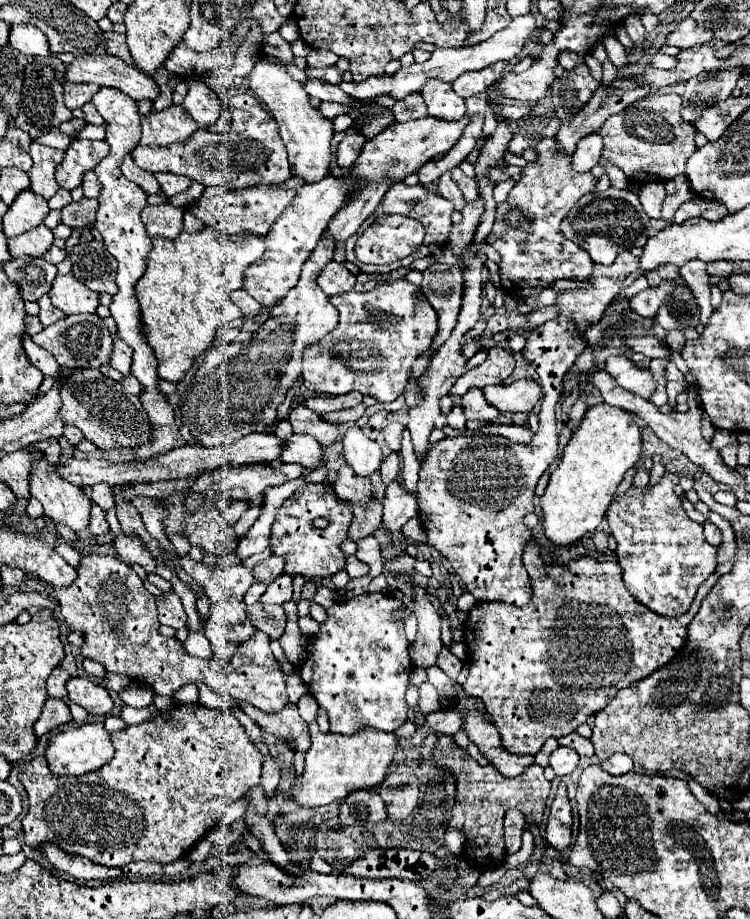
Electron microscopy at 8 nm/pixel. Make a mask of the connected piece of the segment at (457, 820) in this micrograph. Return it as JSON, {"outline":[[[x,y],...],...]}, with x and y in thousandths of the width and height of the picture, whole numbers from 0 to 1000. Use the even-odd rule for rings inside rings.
{"outline":[[[584,800],[581,813],[576,815],[576,830],[581,835],[592,835],[603,839],[608,848],[608,874],[603,878],[603,891],[597,893],[597,902],[616,904],[621,909],[621,933],[632,937],[643,948],[656,943],[661,939],[669,941],[675,935],[675,922],[672,922],[672,887],[677,880],[688,878],[701,887],[704,898],[720,898],[723,885],[728,878],[728,869],[733,865],[733,850],[725,848],[725,837],[715,830],[699,837],[691,845],[672,845],[661,835],[656,832],[640,832],[632,824],[627,824],[624,817],[613,815],[600,800]]]}

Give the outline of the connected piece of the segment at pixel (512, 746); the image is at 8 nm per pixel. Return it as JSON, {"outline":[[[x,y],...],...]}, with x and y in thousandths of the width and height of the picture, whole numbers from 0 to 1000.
{"outline":[[[707,588],[701,597],[699,597],[699,604],[696,604],[696,610],[704,619],[704,626],[707,626],[707,632],[709,632],[709,641],[712,641],[712,650],[704,658],[699,661],[680,661],[680,658],[667,658],[661,654],[656,656],[635,656],[632,663],[624,667],[624,674],[621,674],[621,680],[619,680],[619,697],[621,697],[621,704],[624,704],[624,717],[627,717],[627,732],[624,732],[624,739],[621,743],[616,745],[616,750],[624,754],[624,756],[632,756],[632,758],[640,758],[648,767],[648,774],[651,778],[656,780],[656,785],[661,787],[661,791],[667,791],[667,802],[672,806],[672,813],[680,817],[680,819],[688,819],[688,822],[712,822],[731,802],[749,802],[749,800],[757,800],[763,798],[773,787],[781,787],[781,782],[787,778],[792,778],[795,774],[805,771],[811,767],[811,763],[824,754],[824,750],[832,750],[832,748],[840,748],[845,741],[851,739],[859,739],[861,734],[867,734],[869,730],[875,730],[877,726],[888,724],[901,711],[904,706],[909,704],[912,695],[915,695],[915,682],[920,680],[923,671],[928,669],[928,665],[933,663],[933,654],[936,650],[925,652],[925,658],[907,671],[901,674],[891,674],[891,671],[880,671],[875,667],[869,667],[864,661],[853,658],[843,647],[840,643],[832,639],[832,630],[829,630],[829,619],[824,612],[808,610],[797,613],[795,608],[779,604],[773,608],[765,608],[760,613],[725,613],[720,606],[720,593],[712,588]]]}

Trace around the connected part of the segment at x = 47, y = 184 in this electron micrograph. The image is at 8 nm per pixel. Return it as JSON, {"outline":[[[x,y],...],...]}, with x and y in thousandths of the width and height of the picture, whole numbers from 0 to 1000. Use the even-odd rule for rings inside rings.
{"outline":[[[43,153],[40,171],[45,175],[45,182],[37,186],[40,199],[43,199],[43,208],[56,212],[59,217],[64,217],[77,208],[77,199],[72,195],[72,186],[83,177],[85,164],[64,160],[64,158],[56,158],[51,153]]]}

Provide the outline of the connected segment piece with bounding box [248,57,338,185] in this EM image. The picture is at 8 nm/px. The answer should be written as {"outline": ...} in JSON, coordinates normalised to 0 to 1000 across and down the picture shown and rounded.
{"outline":[[[344,62],[341,71],[333,79],[331,92],[333,92],[336,101],[360,119],[363,127],[368,129],[368,134],[373,138],[373,149],[381,158],[384,175],[389,177],[389,190],[400,193],[403,201],[416,201],[435,193],[451,195],[440,184],[440,175],[443,175],[440,153],[445,149],[443,129],[429,127],[427,121],[411,112],[413,106],[405,99],[403,90],[389,86],[387,79],[373,75],[365,66],[360,66],[355,62]]]}

